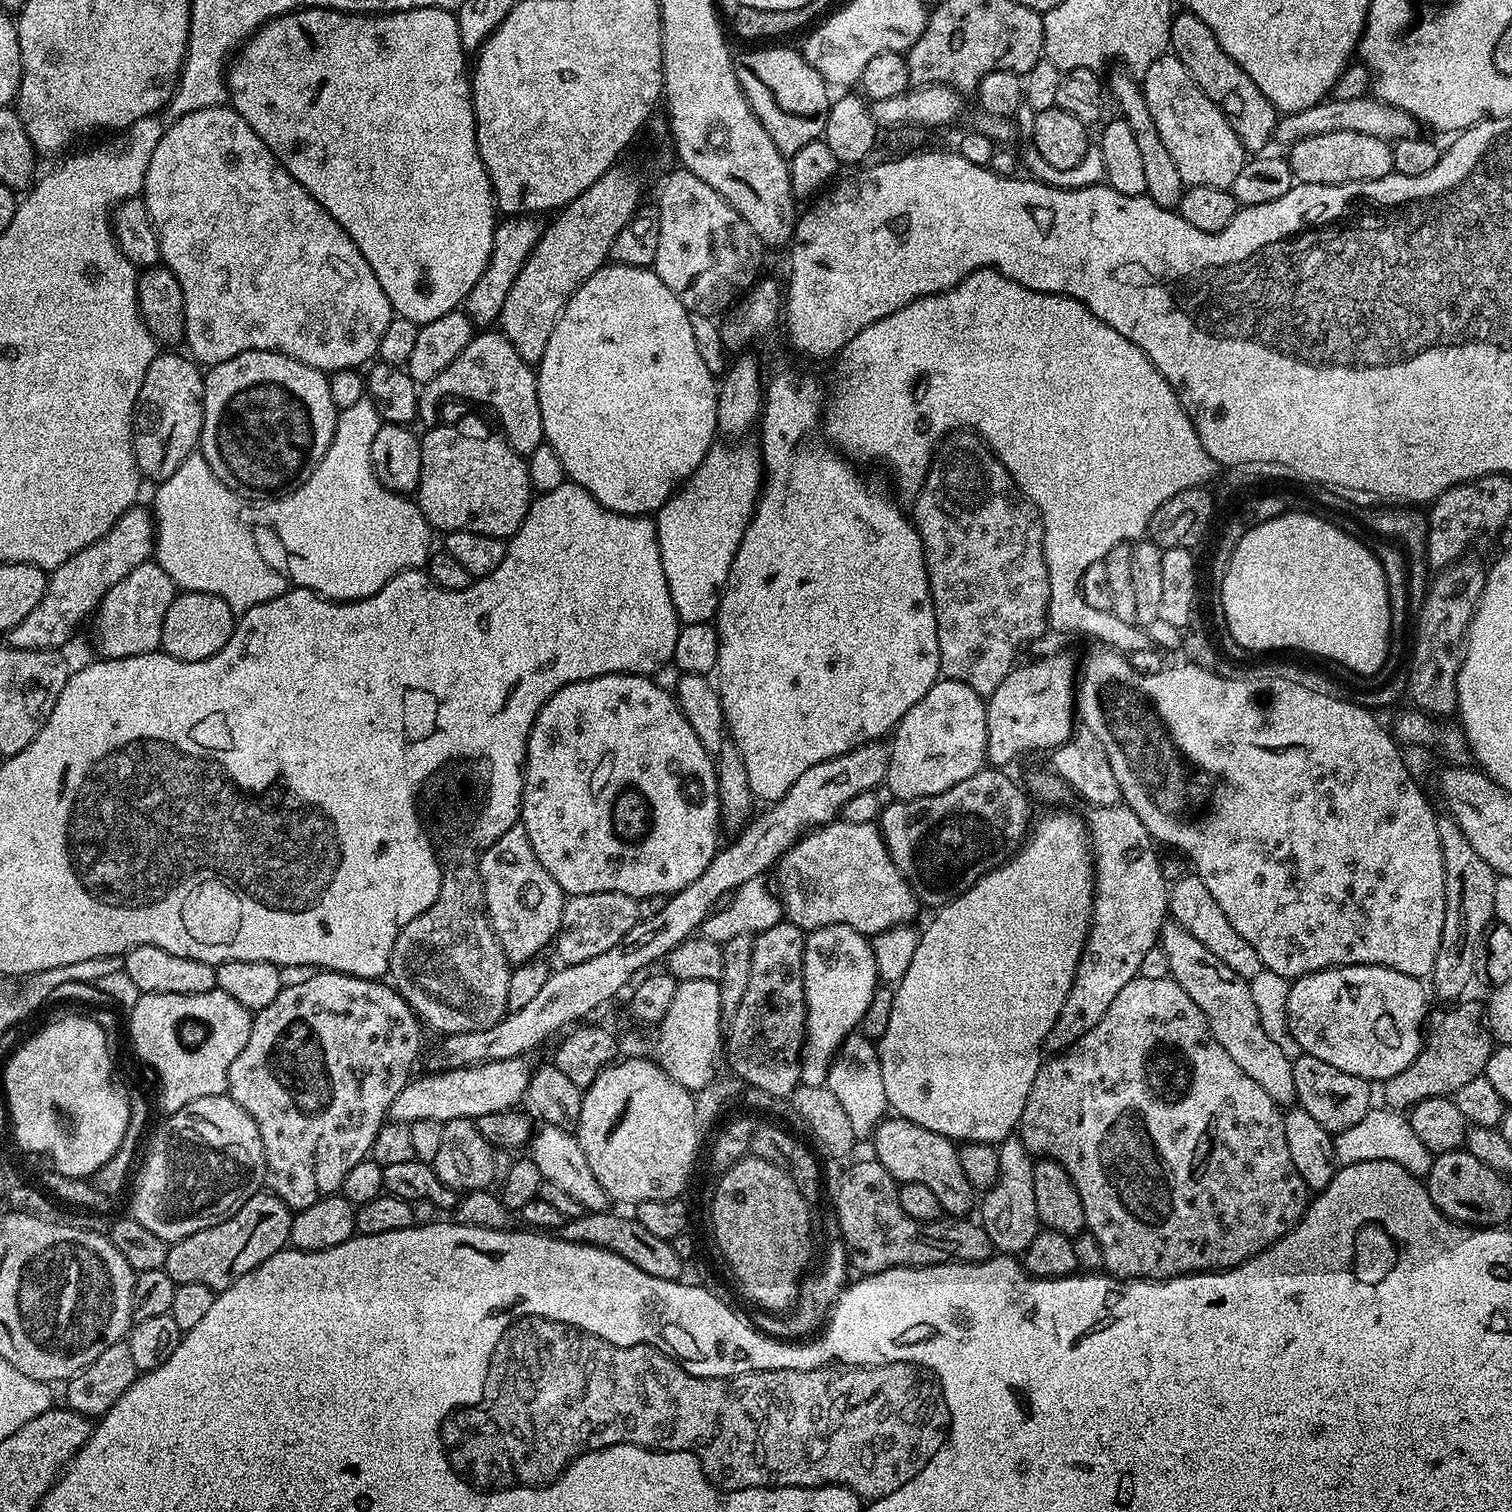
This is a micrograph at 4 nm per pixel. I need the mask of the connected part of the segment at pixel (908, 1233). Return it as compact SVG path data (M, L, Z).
M874 1158L852 1164L840 1176L836 1184L836 1208L838 1226L842 1230L842 1242L846 1246L848 1263L857 1273L873 1276L891 1268L925 1268L931 1264L946 1264L950 1258L960 1262L979 1262L993 1255L994 1249L983 1224L972 1218L941 1218L924 1224L912 1220L898 1202L900 1193L895 1180Z

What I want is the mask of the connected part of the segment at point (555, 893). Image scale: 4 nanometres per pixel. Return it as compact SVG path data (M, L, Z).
M523 824L510 826L498 842L487 845L479 853L478 863L484 887L484 910L509 965L519 966L537 959L543 953L540 951L555 941L566 893L546 874L546 866L538 862Z

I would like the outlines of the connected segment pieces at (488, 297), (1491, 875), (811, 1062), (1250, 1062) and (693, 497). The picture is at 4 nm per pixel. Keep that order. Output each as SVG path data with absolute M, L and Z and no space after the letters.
M529 214L508 216L497 223L488 268L482 274L482 278L478 278L474 290L470 290L466 301L466 311L473 325L492 326L497 323L500 308L506 302L506 294L510 294L510 286L514 286L514 278L518 278L518 270L522 270L526 258L532 252L532 247L540 241L542 224L536 220L539 219Z
M1439 815L1435 826L1439 846L1442 847L1443 889L1446 890L1446 914L1443 920L1442 938L1435 954L1430 983L1444 1002L1454 1002L1465 995L1464 990L1475 979L1474 958L1482 934L1494 918L1494 892L1497 876L1467 841L1462 828L1452 816Z
M841 924L814 928L807 933L804 941L804 1005L808 1011L808 1023L800 1066L803 1083L824 1084L827 1081L833 1056L836 1055L844 1037L857 1031L862 1014L866 1014L866 1006L870 1006L870 998L874 998L877 987L876 963L869 937Z
M1165 923L1160 932L1158 947L1166 954L1169 977L1176 980L1178 986L1182 986L1182 990L1186 990L1186 994L1190 994L1190 998L1194 998L1194 1006L1198 1006L1198 1010L1202 1010L1212 1031L1212 1037L1218 1042L1218 1046L1222 1046L1222 1050L1226 1050L1226 1054L1230 1054L1230 1058L1234 1058L1234 1062L1238 1062L1239 1068L1249 1078L1254 1078L1254 1082L1258 1082L1258 1086L1262 1086L1262 1090L1266 1090L1266 1094L1270 1094L1270 1098L1275 1104L1295 1105L1297 1099L1294 1090L1292 1060L1286 1054L1282 1054L1280 1047L1274 1042L1270 1042L1266 1030L1262 1030L1262 1018L1258 1018L1258 1006L1254 1006L1251 983L1243 980L1238 974L1234 974L1234 970L1230 970L1230 966L1226 966L1226 962L1220 961L1215 954L1210 954L1210 950L1206 950L1206 946L1202 946L1202 942L1198 942L1198 938L1194 938L1192 934L1186 934L1186 930L1182 930L1182 926L1178 923Z
M713 443L698 470L655 513L662 570L681 625L709 623L715 617L734 554L760 499L762 457L744 443Z

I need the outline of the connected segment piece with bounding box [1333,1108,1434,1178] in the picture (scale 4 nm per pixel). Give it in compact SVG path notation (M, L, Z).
M1373 1108L1366 1114L1366 1117L1362 1118L1361 1122L1358 1122L1357 1126L1351 1127L1350 1130L1337 1133L1333 1137L1333 1157L1336 1162L1339 1165L1346 1166L1364 1161L1390 1161L1402 1166L1403 1169L1406 1169L1406 1171L1414 1177L1427 1177L1434 1159L1433 1153L1431 1153L1426 1146L1423 1146L1422 1142L1418 1141L1414 1132L1410 1129L1407 1119L1388 1120L1388 1115L1390 1115L1389 1111L1384 1108L1381 1109L1382 1110Z

